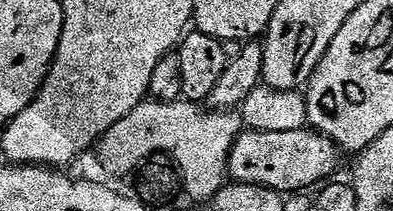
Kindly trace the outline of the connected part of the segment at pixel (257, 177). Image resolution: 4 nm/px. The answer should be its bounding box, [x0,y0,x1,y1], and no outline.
[228,127,340,195]

